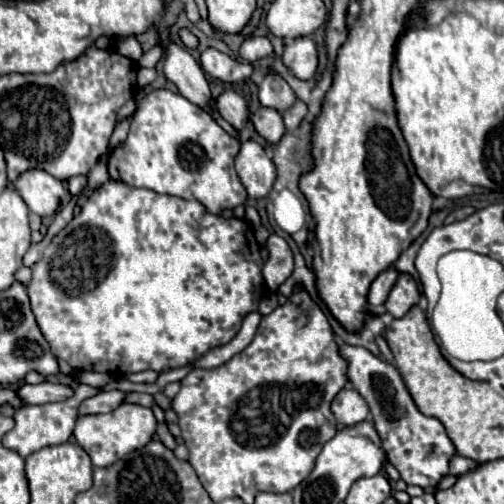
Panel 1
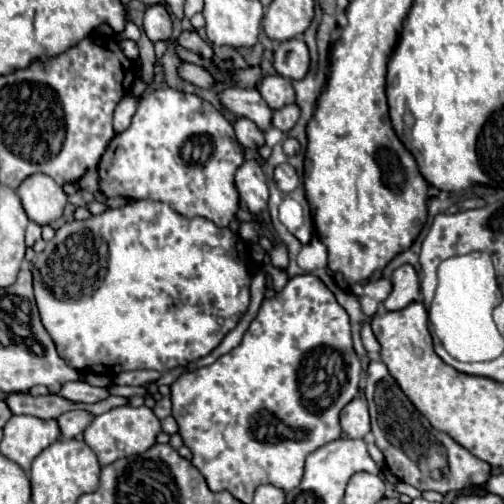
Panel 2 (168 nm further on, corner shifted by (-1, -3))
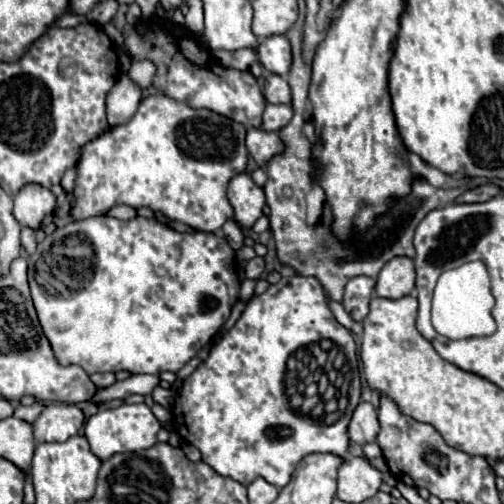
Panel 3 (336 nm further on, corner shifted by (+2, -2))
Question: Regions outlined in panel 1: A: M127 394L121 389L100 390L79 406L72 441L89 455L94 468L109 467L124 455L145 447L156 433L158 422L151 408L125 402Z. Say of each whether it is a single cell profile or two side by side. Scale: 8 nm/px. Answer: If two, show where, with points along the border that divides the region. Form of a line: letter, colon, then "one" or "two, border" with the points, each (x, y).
A: two, border (124, 402), (121, 402), (113, 410), (107, 412), (81, 414), (79, 416)

